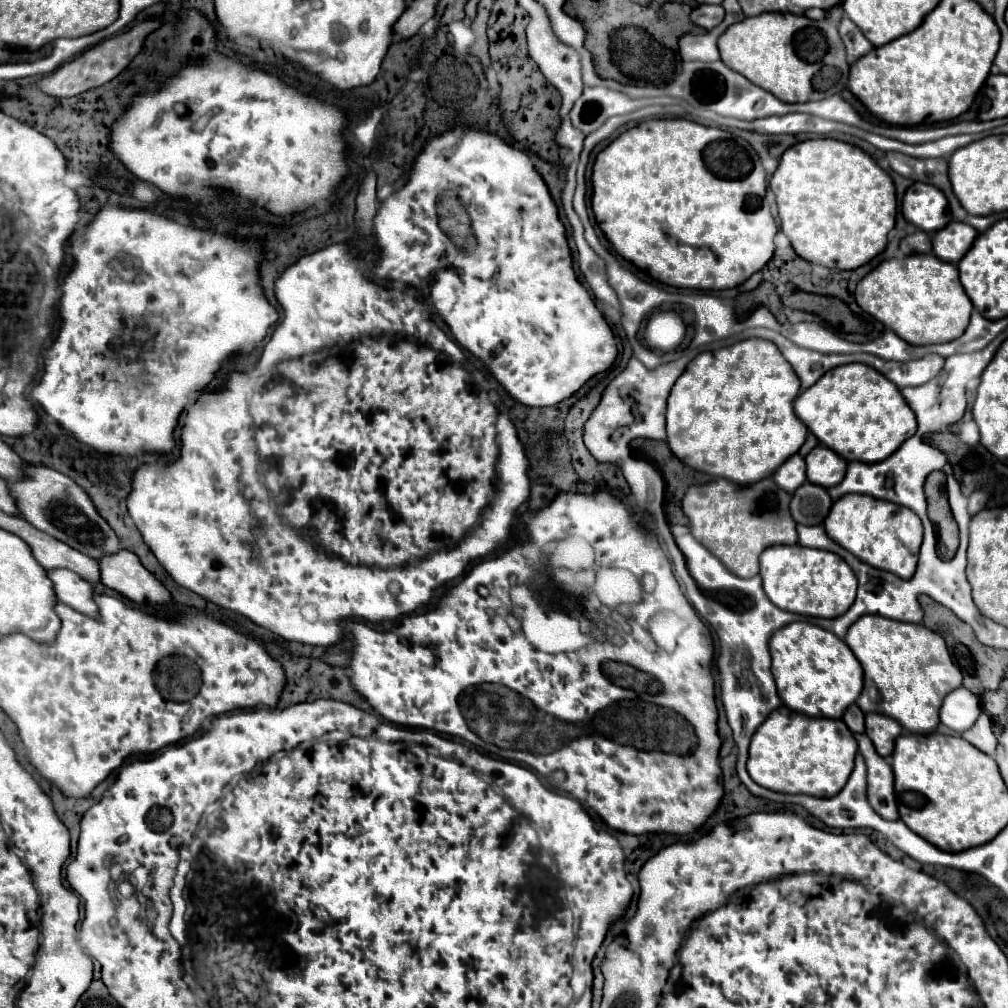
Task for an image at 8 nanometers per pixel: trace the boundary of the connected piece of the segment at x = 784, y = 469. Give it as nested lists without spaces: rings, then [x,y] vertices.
[[[792,455],[784,465],[780,465],[780,469],[776,469],[772,479],[776,481],[776,485],[780,485],[780,489],[794,493],[802,483],[806,483],[804,459],[800,455]]]

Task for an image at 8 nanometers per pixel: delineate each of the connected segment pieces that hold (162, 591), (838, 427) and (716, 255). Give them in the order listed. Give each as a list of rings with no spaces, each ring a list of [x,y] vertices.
[[[118,551],[98,561],[100,575],[106,587],[118,591],[134,603],[148,601],[150,605],[172,603],[170,591],[140,563],[132,551]]]
[[[850,363],[824,373],[824,377],[820,377],[820,381],[812,385],[812,389],[806,389],[796,397],[794,411],[796,417],[816,435],[822,445],[836,451],[846,461],[880,463],[916,433],[916,415],[900,395],[900,389],[876,369],[864,363]]]
[[[654,119],[644,121],[628,131],[624,131],[618,139],[614,139],[606,149],[602,149],[596,155],[594,167],[592,167],[592,211],[598,227],[604,231],[608,241],[614,245],[616,253],[624,259],[632,261],[636,267],[646,269],[656,281],[672,287],[684,287],[684,289],[732,289],[742,285],[750,275],[760,271],[774,253],[774,235],[778,233],[776,219],[770,213],[770,201],[766,195],[766,173],[760,167],[760,161],[756,159],[756,153],[752,147],[742,147],[732,133],[716,129],[716,127],[704,127],[700,123],[688,121],[688,119]]]

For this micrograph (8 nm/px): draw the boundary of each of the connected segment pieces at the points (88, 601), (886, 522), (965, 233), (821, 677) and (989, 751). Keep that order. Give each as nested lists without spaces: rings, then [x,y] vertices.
[[[54,569],[54,571],[48,571],[48,577],[52,579],[54,591],[62,603],[66,603],[72,609],[76,609],[84,615],[90,615],[90,617],[100,615],[100,613],[96,613],[96,601],[92,601],[94,589],[80,575],[72,573],[68,569]]]
[[[870,495],[840,497],[824,519],[828,537],[852,551],[860,561],[890,571],[902,579],[910,579],[918,565],[918,549],[922,545],[922,523],[918,515],[906,507],[872,499]]]
[[[952,221],[932,235],[932,253],[948,263],[958,263],[976,239],[976,229],[968,223]]]
[[[796,621],[774,631],[770,637],[770,655],[772,655],[772,675],[778,685],[778,695],[782,703],[796,713],[804,713],[808,717],[840,719],[844,715],[844,709],[852,705],[862,691],[862,667],[854,657],[854,653],[834,633],[820,629],[812,623]]]
[[[982,713],[978,717],[978,721],[968,731],[962,733],[962,737],[968,743],[972,743],[974,747],[978,747],[980,751],[984,751],[986,755],[994,755],[994,749],[996,749],[998,741],[996,741],[996,737],[994,737],[994,733],[990,729],[990,719],[988,719],[986,713]]]

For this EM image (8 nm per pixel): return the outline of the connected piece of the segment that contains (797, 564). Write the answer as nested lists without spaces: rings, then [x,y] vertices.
[[[802,545],[792,547],[768,547],[760,555],[760,577],[768,599],[790,613],[834,619],[848,611],[856,599],[856,575],[848,563],[822,549],[810,549]]]

